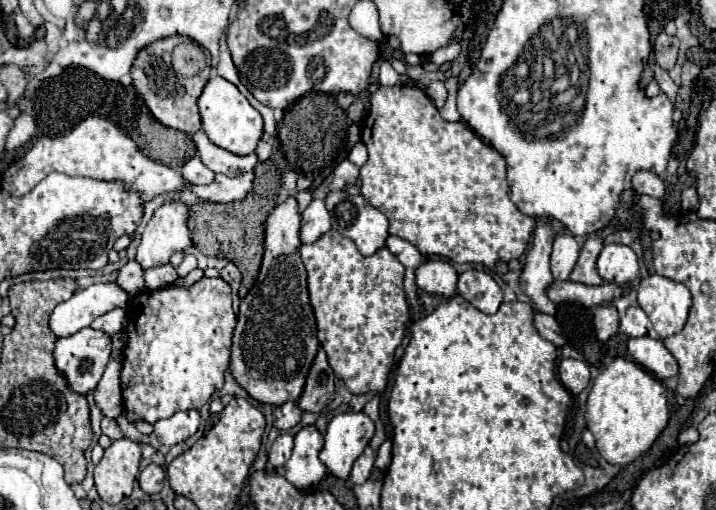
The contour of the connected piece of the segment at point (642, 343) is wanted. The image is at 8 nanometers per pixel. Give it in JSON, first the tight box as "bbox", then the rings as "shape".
{"bbox":[627,336,679,380],"shape":[[[649,336],[631,338],[627,348],[629,348],[629,356],[637,364],[641,364],[649,372],[653,372],[657,378],[663,380],[663,378],[677,376],[677,372],[679,372],[677,362],[661,340],[653,340]]]}

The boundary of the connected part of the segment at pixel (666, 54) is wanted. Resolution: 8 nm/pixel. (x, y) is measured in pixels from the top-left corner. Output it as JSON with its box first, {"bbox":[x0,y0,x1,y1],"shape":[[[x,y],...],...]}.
{"bbox":[655,32,679,70],"shape":[[[665,32],[659,34],[655,42],[655,60],[663,70],[671,70],[677,62],[677,52],[679,52],[679,40],[677,36],[667,36]]]}

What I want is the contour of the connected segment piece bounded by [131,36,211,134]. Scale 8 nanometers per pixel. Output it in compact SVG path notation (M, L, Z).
M161 38L155 40L151 44L147 44L145 48L141 48L133 60L133 68L131 68L131 78L133 78L133 86L135 90L143 96L147 108L151 110L151 114L165 126L187 132L187 134L195 134L197 130L201 130L201 116L197 114L197 108L193 110L197 98L201 96L201 88L207 84L209 80L209 70L211 66L207 64L207 68L203 68L197 76L191 78L183 78L177 76L175 70L171 68L171 52L173 52L173 38Z

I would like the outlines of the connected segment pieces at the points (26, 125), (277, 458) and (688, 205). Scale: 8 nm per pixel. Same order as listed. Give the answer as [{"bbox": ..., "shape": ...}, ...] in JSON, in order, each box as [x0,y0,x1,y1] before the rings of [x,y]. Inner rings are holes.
[{"bbox":[5,114,35,150],"shape":[[[23,114],[15,120],[15,126],[13,130],[9,132],[7,136],[7,142],[5,142],[5,148],[7,150],[15,150],[19,146],[23,146],[35,132],[35,124],[33,124],[33,118],[29,114]]]},{"bbox":[269,432,293,468],"shape":[[[289,432],[279,434],[277,440],[271,444],[271,450],[269,450],[269,462],[271,462],[271,466],[273,468],[283,466],[289,460],[291,450],[293,450],[293,436]]]},{"bbox":[681,188,699,212],"shape":[[[685,188],[683,190],[683,194],[681,194],[681,208],[685,212],[697,212],[697,208],[699,208],[699,196],[697,196],[695,188]]]}]

